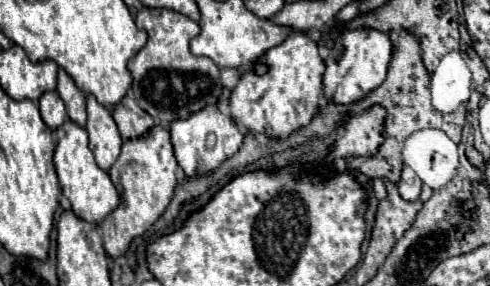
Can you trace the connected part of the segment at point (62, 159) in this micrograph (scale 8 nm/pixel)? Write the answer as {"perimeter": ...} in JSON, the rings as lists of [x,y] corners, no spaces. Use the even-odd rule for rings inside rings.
{"perimeter":[[[66,121],[56,131],[56,135],[58,135],[58,145],[54,151],[54,169],[56,169],[62,193],[70,201],[70,207],[78,219],[98,225],[106,219],[106,215],[110,215],[120,205],[120,195],[114,183],[110,181],[108,173],[94,163],[94,155],[88,147],[88,133],[82,127],[78,127],[72,121]]]}

